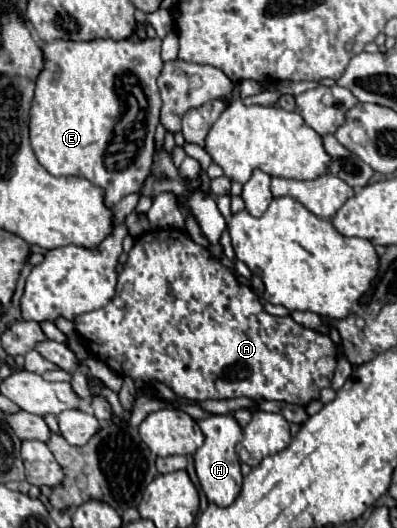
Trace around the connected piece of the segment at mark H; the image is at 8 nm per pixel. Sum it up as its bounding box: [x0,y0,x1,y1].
[194,415,242,507]

